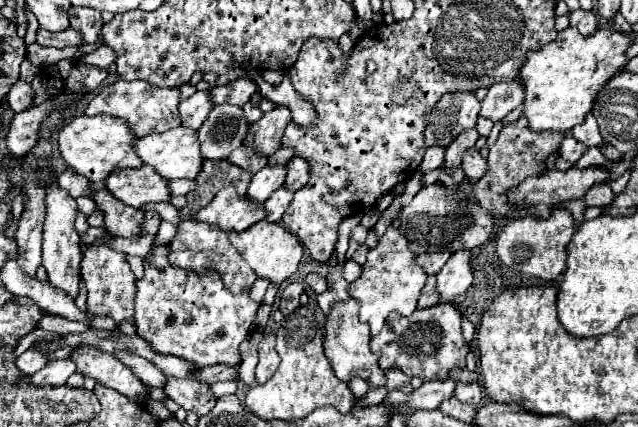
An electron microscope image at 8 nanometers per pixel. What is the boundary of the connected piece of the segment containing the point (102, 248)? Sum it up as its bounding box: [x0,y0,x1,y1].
[80,232,136,322]

